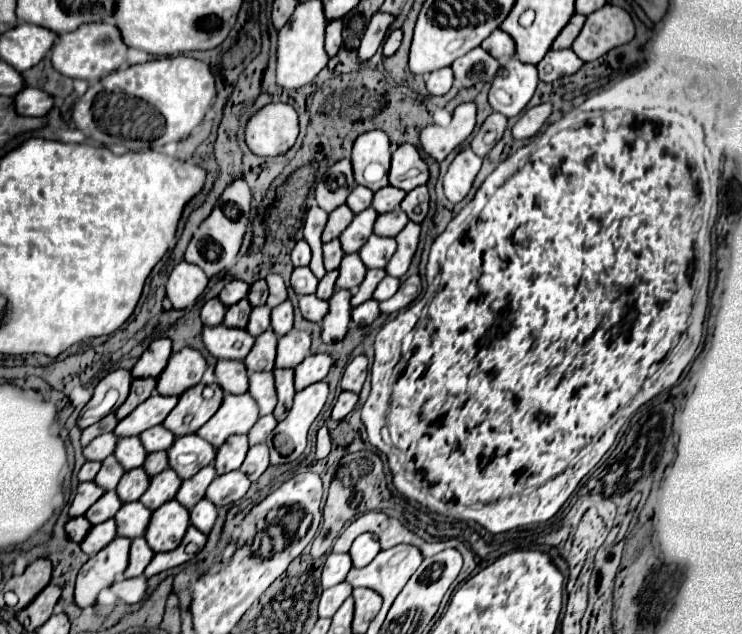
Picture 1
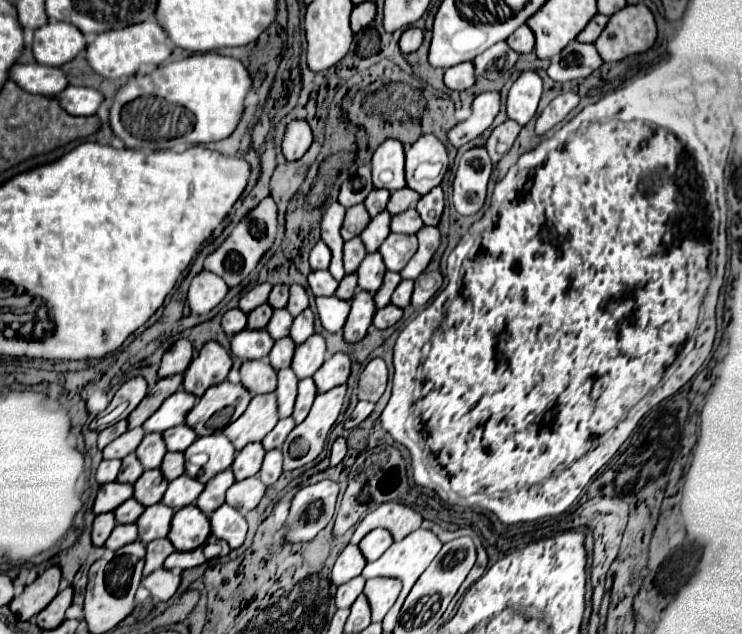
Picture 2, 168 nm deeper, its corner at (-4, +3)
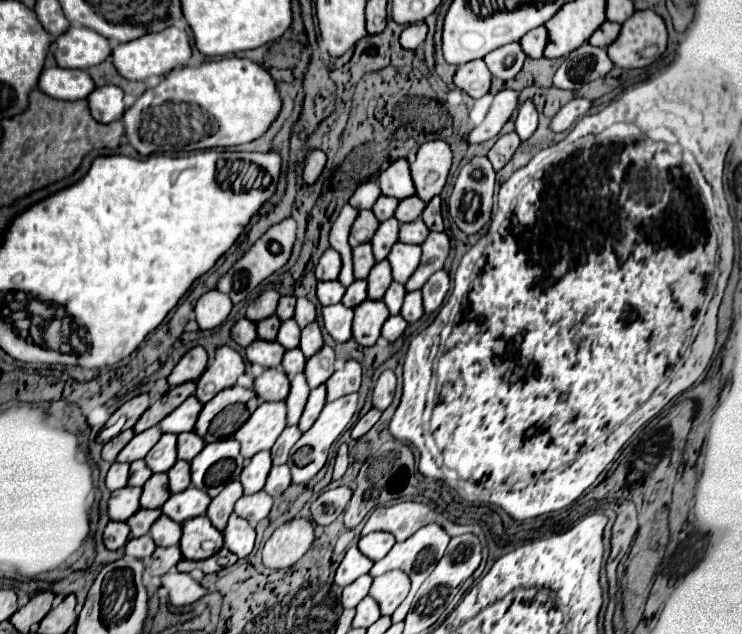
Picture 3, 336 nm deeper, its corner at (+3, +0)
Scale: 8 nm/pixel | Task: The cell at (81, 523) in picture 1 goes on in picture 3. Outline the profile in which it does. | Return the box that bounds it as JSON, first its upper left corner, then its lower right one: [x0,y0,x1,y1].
[104,522,130,550]

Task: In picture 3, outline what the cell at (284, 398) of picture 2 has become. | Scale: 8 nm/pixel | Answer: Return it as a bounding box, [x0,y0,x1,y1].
[286,374,310,426]

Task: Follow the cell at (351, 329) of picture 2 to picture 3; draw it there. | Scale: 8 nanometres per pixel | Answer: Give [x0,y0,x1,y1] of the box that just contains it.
[354,300,390,346]

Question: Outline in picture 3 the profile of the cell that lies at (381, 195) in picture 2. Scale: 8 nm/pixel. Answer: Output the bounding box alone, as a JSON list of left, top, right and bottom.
[372,196,398,222]

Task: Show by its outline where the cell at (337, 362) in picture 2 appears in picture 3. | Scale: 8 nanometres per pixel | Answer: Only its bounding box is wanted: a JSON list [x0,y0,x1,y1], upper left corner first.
[326,360,362,402]

